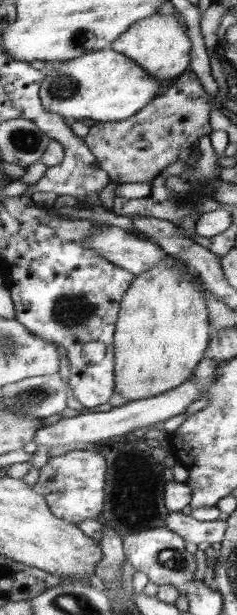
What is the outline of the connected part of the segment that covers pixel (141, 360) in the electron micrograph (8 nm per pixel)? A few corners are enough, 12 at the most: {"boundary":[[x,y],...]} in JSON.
{"boundary":[[181,259],[135,276],[114,391],[177,389],[205,359],[205,288]]}

